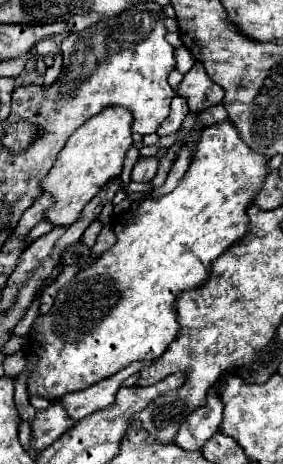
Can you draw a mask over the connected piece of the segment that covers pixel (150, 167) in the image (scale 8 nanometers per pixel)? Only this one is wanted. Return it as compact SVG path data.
M140 158L132 170L132 180L134 182L150 182L156 174L158 158Z

